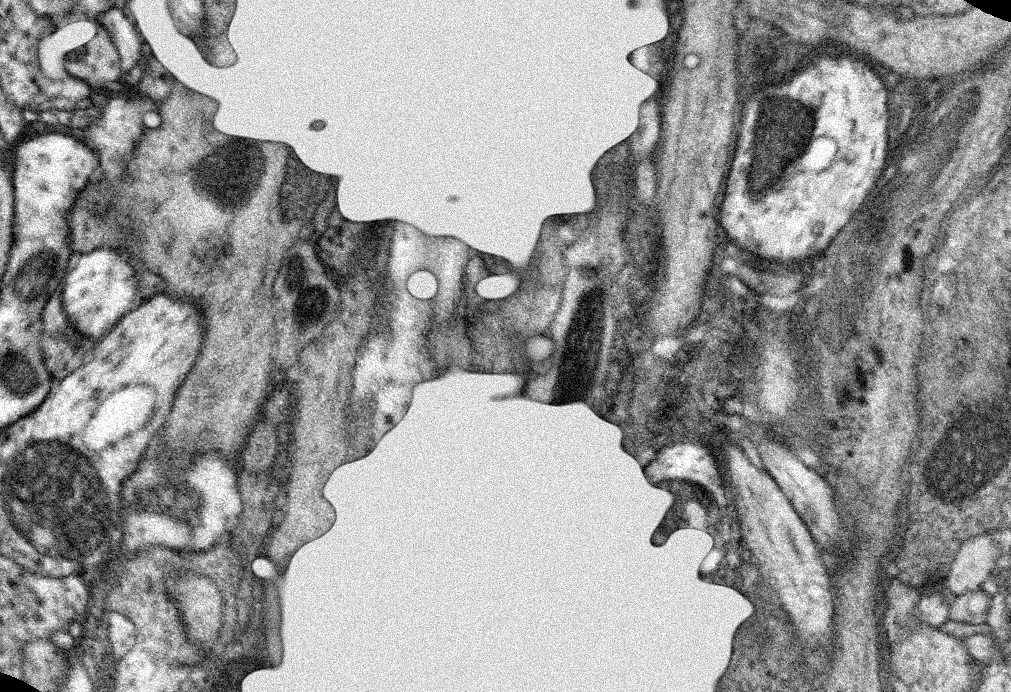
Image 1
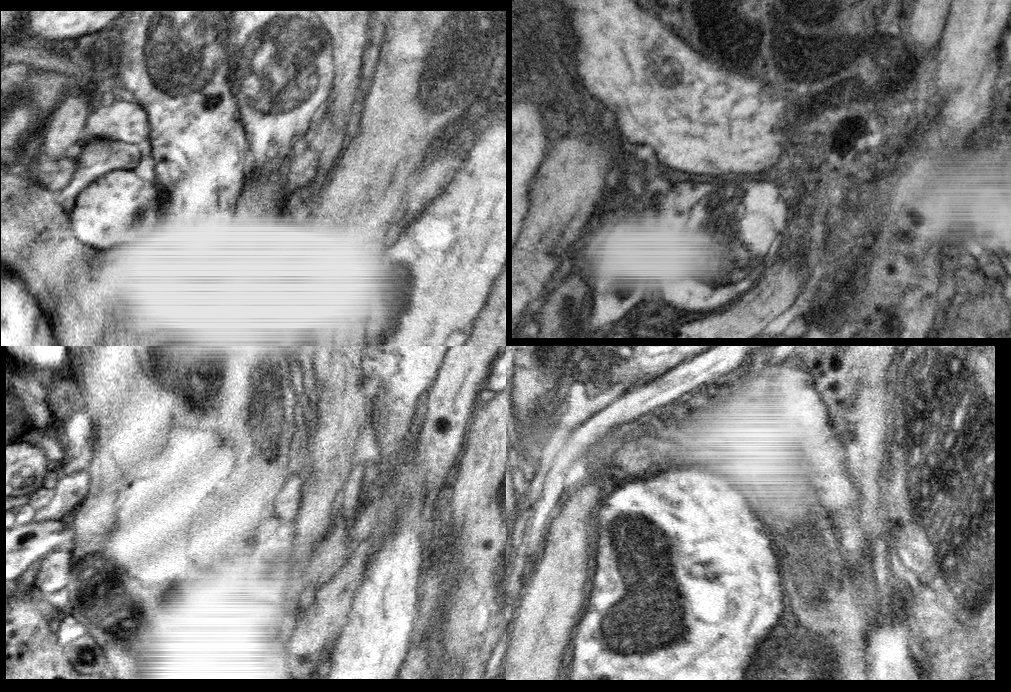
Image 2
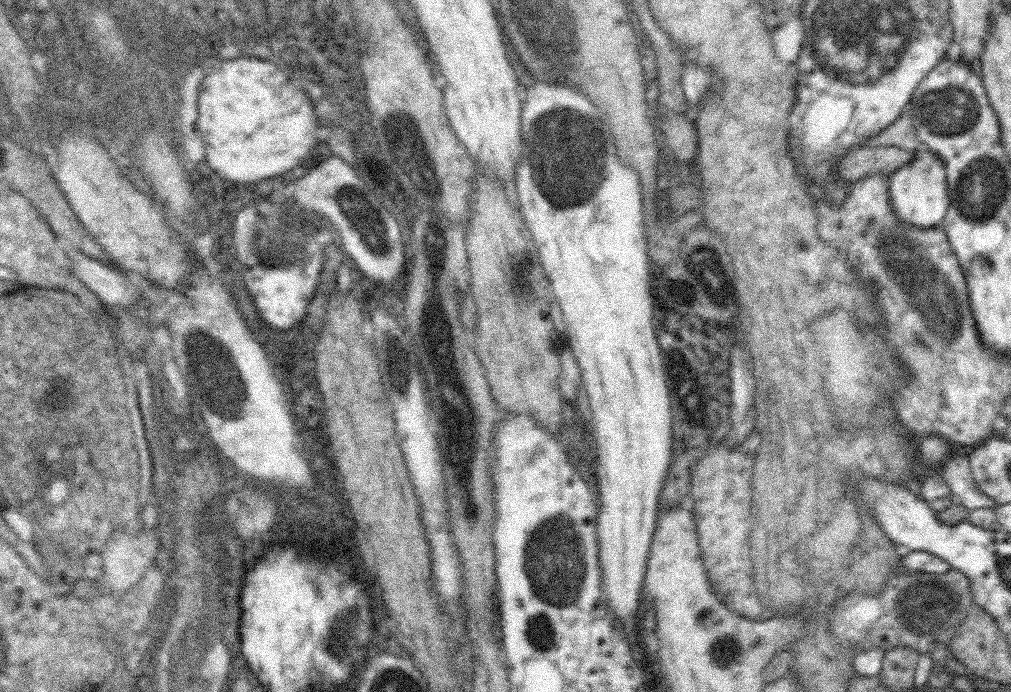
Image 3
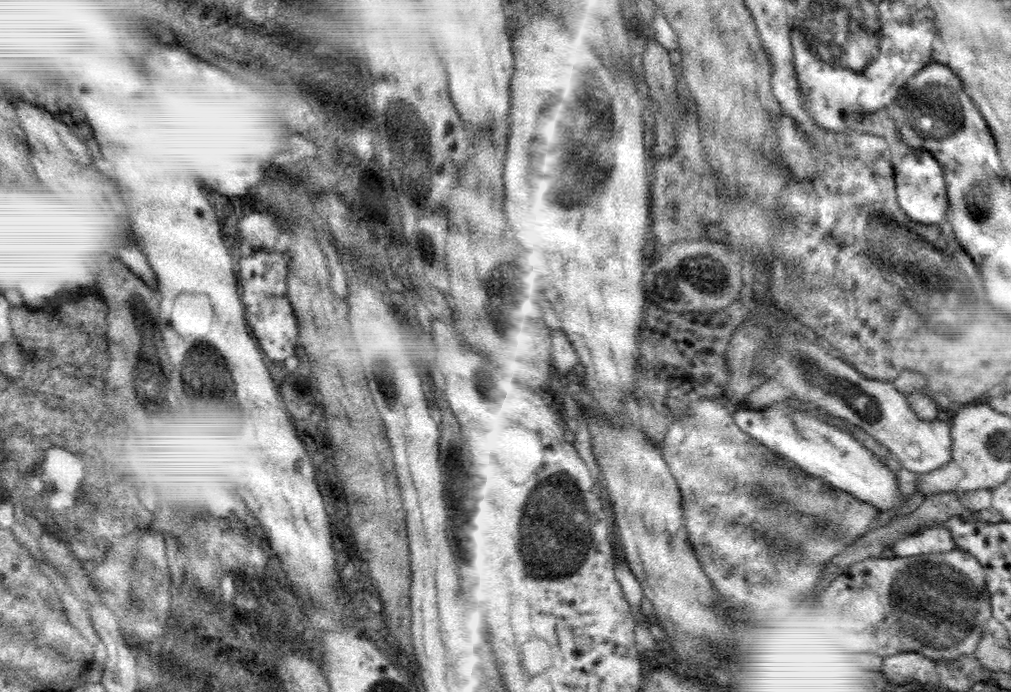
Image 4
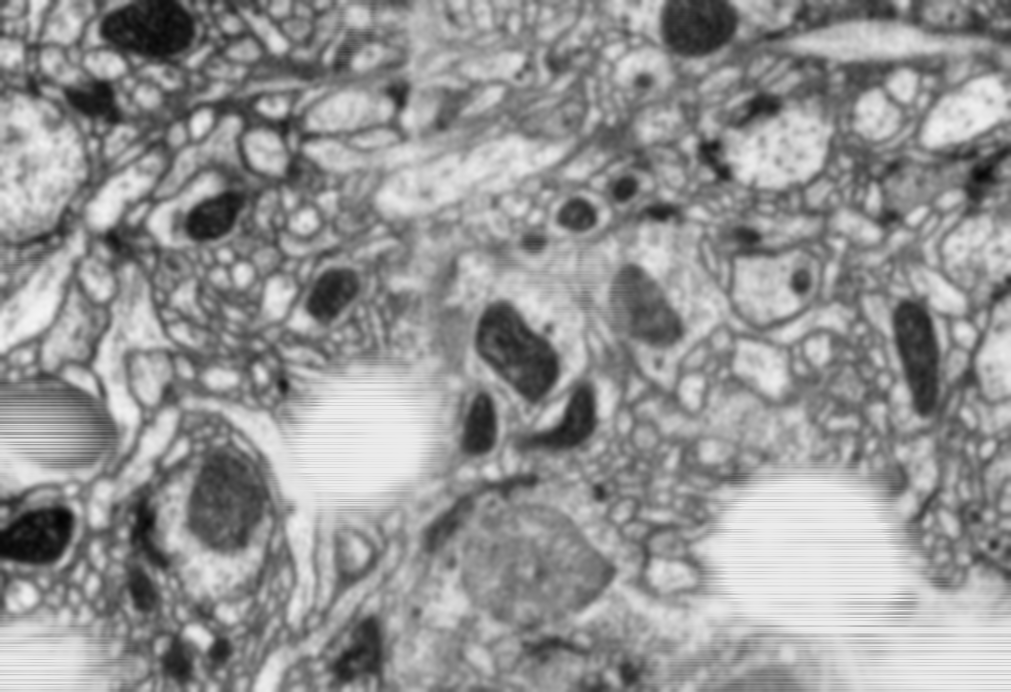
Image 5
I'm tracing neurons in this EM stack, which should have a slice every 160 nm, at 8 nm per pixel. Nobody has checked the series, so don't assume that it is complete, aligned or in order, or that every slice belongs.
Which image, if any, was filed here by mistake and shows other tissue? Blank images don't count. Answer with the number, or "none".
5

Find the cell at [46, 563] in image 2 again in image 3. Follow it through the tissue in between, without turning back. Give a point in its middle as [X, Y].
[920, 561]

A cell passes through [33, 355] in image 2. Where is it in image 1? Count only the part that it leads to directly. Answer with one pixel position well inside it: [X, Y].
[52, 167]

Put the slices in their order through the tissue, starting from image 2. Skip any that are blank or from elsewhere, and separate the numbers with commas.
2, 1, 3, 4

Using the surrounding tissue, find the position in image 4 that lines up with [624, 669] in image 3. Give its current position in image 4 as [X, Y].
[621, 635]

